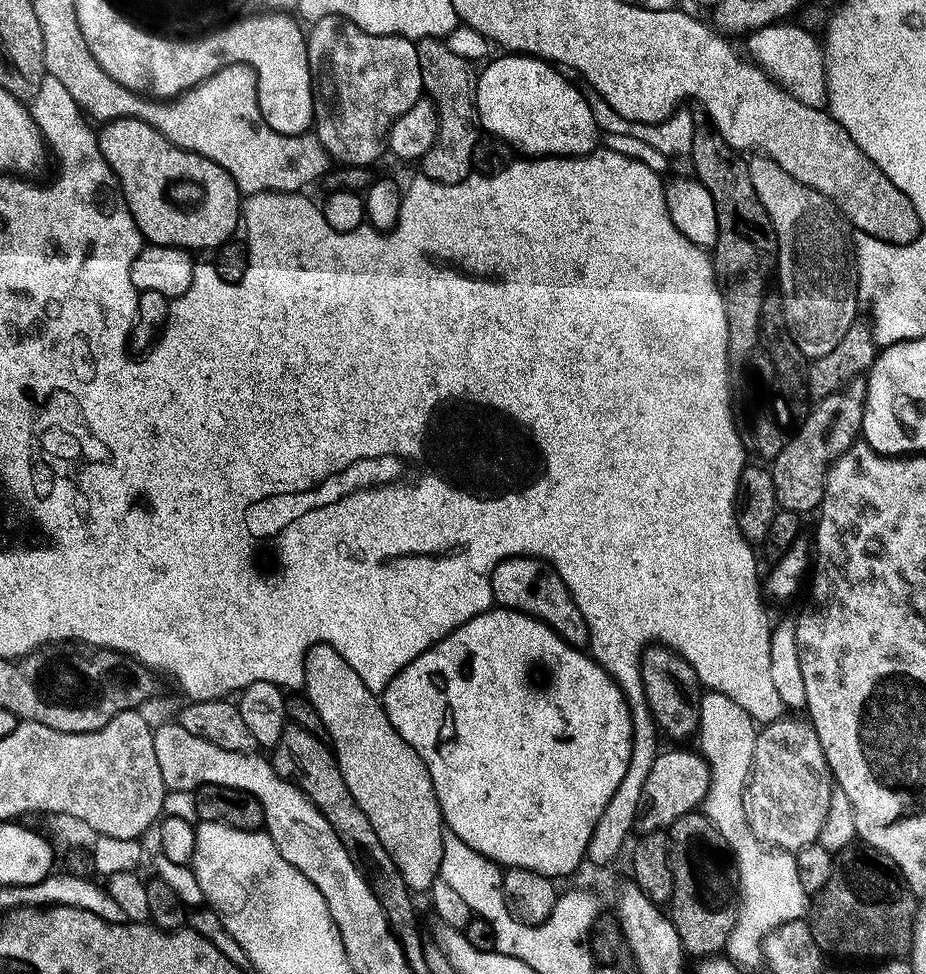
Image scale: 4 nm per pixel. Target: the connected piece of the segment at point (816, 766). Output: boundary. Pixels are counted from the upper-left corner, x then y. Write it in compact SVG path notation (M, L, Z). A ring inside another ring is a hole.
M785 714L781 716L779 720L763 725L756 733L754 750L752 751L752 771L748 773L748 786L744 789L744 817L748 823L748 828L756 835L762 845L795 854L808 844L814 844L819 841L820 831L826 822L826 810L830 810L830 794L832 793L834 784L830 779L829 773L825 771L828 763L824 757L822 746L818 742L818 734L814 730L814 726L807 719L801 718L801 720L795 720L792 716L795 715Z

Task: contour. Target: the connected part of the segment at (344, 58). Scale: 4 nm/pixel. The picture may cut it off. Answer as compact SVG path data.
M327 16L315 21L309 28L312 29L307 29L306 43L308 46L308 69L310 70L310 78L312 79L312 122L316 141L333 161L339 162L341 165L359 164L361 166L372 166L372 163L379 158L380 151L385 151L386 137L391 125L398 117L406 114L420 100L424 92L422 70L418 66L416 41L407 40L404 36L375 36L369 32L364 32L358 25L350 22L344 16Z

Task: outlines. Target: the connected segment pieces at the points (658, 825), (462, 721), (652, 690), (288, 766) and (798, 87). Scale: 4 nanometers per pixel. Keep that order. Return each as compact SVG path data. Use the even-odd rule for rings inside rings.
M672 746L669 752L657 751L654 766L646 774L646 782L640 795L640 809L636 815L635 831L640 834L671 829L673 822L682 814L695 812L703 805L712 775L708 763L699 751L687 752L684 746Z
M493 606L487 612L470 618L444 636L437 644L427 648L421 656L414 658L385 686L382 703L390 726L398 730L400 737L422 758L430 778L434 782L436 797L440 803L440 813L444 816L447 831L458 834L466 846L478 850L486 858L505 869L525 868L549 878L571 877L576 867L588 856L588 843L598 826L598 818L606 810L618 782L626 778L632 753L632 712L628 709L628 699L610 678L602 665L597 664L587 651L573 648L548 624L518 612L515 608Z
M653 643L644 649L640 655L640 673L644 697L652 718L661 733L664 732L672 742L680 742L683 736L688 736L697 731L700 726L700 706L698 693L702 685L696 671L686 662L675 648L666 648L663 644ZM697 691L697 692L696 692Z
M285 723L282 738L271 749L270 759L272 768L283 780L289 780L297 788L301 788L306 795L316 803L316 809L324 816L360 816L358 802L350 794L346 782L342 778L340 768L336 765L335 755L323 739L319 740L312 732L307 732L300 724Z
M792 22L768 24L757 28L747 37L749 57L754 58L780 87L811 108L824 108L828 102L828 77L825 65L825 49L804 28Z

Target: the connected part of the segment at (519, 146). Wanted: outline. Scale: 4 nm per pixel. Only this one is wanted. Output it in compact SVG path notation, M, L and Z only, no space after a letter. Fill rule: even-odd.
M500 54L497 60L491 60L483 65L485 68L481 72L479 69L476 76L476 115L479 127L489 137L503 140L509 148L528 158L586 156L589 152L597 151L598 129L594 114L583 91L579 87L576 89L557 65L539 56L523 54Z

